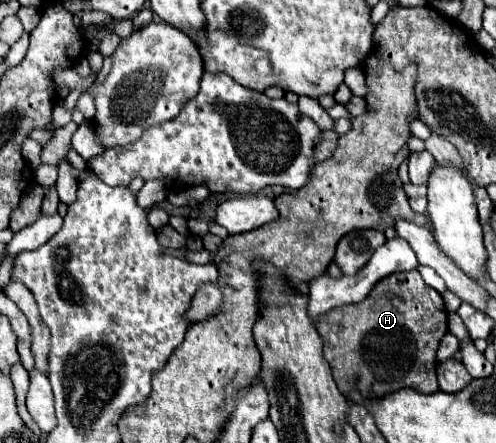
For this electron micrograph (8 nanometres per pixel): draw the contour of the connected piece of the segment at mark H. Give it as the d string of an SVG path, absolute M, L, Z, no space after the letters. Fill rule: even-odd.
M416 269L392 273L380 279L364 301L332 309L328 311L328 315L320 315L320 321L316 321L316 329L324 341L324 357L330 363L334 381L344 395L354 389L358 389L364 397L382 397L404 387L416 389L420 393L434 393L438 389L436 349L440 339L448 331L448 313L442 303L442 295L436 289L428 287Z

